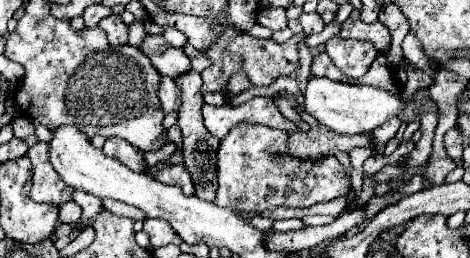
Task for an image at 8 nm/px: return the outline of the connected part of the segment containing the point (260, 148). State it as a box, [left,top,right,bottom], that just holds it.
[218,124,350,214]

